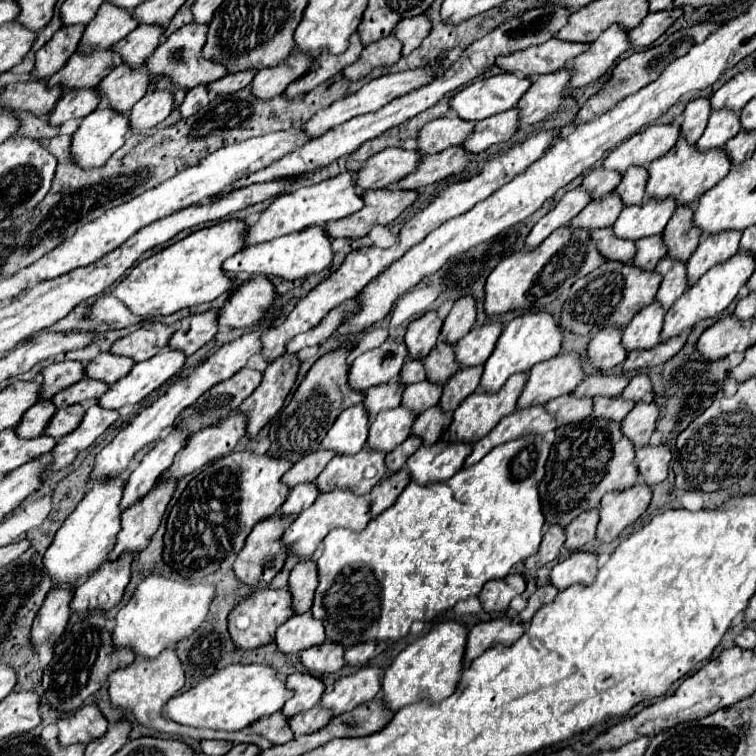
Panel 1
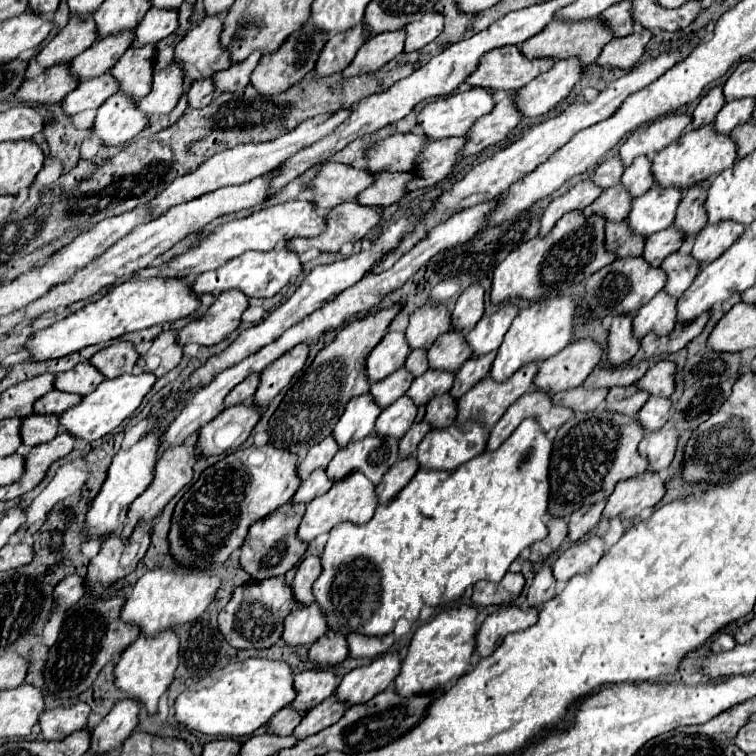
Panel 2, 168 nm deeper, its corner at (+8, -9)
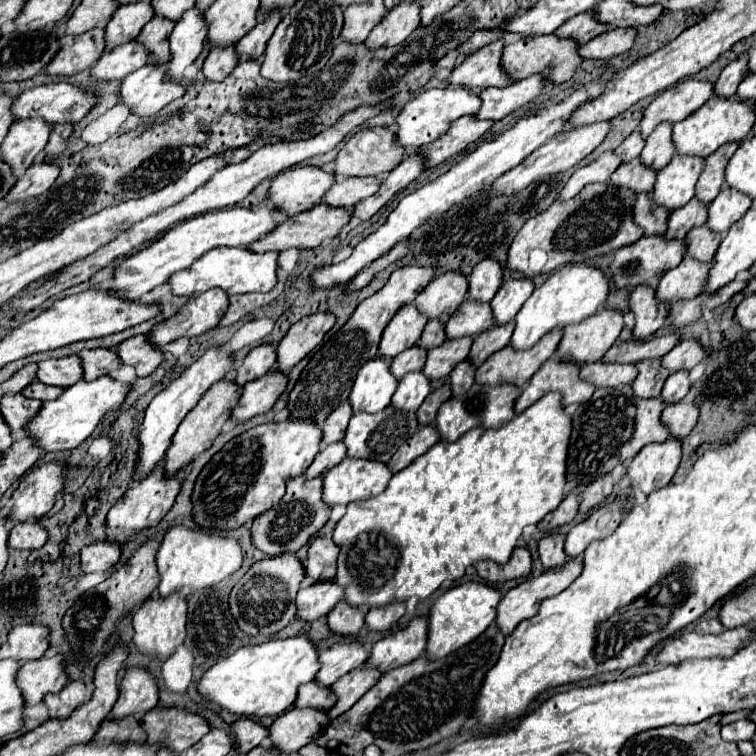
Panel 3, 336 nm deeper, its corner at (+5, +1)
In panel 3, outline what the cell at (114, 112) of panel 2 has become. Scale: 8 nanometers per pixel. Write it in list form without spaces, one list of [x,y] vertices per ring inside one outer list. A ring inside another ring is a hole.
[[[150,64],[128,74],[120,86],[120,102],[140,118],[156,116],[182,94],[184,88],[180,84],[162,84],[162,68],[150,68]]]

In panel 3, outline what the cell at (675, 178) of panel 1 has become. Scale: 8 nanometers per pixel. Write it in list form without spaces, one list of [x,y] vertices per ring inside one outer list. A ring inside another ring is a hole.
[[[710,96],[710,100],[698,108],[694,114],[690,114],[686,120],[674,124],[672,130],[672,142],[676,148],[676,154],[680,156],[698,156],[708,158],[714,154],[722,144],[728,142],[742,142],[754,126],[754,110],[752,104],[740,102],[736,98],[718,98]]]

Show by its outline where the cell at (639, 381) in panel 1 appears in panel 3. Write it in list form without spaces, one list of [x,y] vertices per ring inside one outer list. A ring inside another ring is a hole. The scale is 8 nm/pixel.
[[[696,340],[678,342],[666,356],[662,356],[662,368],[668,372],[692,370],[704,358],[704,350]]]

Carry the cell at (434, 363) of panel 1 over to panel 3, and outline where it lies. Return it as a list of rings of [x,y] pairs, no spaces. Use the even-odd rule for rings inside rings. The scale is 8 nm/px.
[[[464,300],[458,312],[446,322],[446,338],[456,340],[464,336],[478,336],[484,330],[492,328],[492,316],[490,316],[490,304]]]

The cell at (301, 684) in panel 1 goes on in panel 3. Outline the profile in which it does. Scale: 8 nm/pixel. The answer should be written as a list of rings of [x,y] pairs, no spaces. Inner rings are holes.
[[[338,642],[318,654],[320,670],[316,674],[318,686],[332,686],[338,678],[366,662],[366,648],[358,642]]]

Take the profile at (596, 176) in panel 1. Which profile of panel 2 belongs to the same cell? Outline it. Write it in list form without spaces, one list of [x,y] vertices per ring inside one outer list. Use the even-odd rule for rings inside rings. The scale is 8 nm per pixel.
[[[611,156],[601,166],[597,166],[597,170],[593,174],[593,180],[595,180],[595,184],[599,184],[605,190],[605,188],[609,188],[609,186],[613,186],[613,184],[617,184],[621,180],[623,170],[625,170],[625,166],[623,166],[621,158]]]

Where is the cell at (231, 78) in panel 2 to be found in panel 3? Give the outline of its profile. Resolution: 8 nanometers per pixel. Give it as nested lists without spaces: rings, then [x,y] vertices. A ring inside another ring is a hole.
[[[270,12],[268,16],[264,16],[262,20],[258,20],[258,24],[252,28],[252,32],[248,32],[238,44],[236,44],[236,52],[240,60],[258,60],[264,54],[266,42],[270,40],[274,28],[280,22],[280,14]]]

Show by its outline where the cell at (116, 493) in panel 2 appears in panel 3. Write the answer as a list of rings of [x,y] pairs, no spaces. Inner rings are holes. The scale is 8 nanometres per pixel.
[[[210,348],[206,350],[180,378],[176,378],[166,390],[162,390],[160,394],[154,396],[154,400],[150,402],[150,406],[146,408],[146,416],[144,416],[144,422],[142,422],[142,428],[138,432],[138,458],[136,458],[136,466],[134,466],[134,474],[132,474],[132,480],[130,484],[134,482],[140,482],[144,480],[152,470],[154,466],[164,458],[166,454],[166,448],[170,446],[172,442],[172,436],[178,428],[178,424],[184,420],[184,416],[198,404],[198,400],[202,398],[202,394],[218,380],[222,380],[228,372],[232,372],[236,366],[230,358],[230,354],[226,352],[220,352],[220,348]]]

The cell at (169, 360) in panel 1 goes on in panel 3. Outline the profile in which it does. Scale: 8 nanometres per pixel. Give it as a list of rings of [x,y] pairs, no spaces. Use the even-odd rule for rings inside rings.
[[[102,376],[92,382],[80,380],[74,386],[66,388],[58,400],[42,404],[38,416],[28,424],[28,436],[38,438],[44,452],[72,450],[78,444],[82,444],[88,436],[92,436],[92,432],[96,430],[96,426],[102,422],[102,418],[108,412],[120,410],[126,396],[130,394],[130,390],[132,390],[130,382],[120,382],[110,376]]]

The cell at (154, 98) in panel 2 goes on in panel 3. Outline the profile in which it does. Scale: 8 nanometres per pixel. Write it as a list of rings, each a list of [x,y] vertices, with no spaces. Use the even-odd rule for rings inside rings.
[[[190,8],[174,26],[170,36],[170,62],[166,64],[166,82],[180,82],[184,70],[202,52],[206,40],[204,16]]]

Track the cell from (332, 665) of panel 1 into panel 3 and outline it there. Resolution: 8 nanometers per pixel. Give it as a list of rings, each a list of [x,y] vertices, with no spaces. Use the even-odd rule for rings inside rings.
[[[338,602],[336,608],[328,614],[328,628],[340,636],[358,636],[364,626],[366,608],[350,608],[346,602]]]

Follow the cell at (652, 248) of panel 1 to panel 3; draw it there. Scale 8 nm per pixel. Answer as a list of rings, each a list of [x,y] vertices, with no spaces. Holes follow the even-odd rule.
[[[692,198],[686,206],[670,212],[664,238],[668,238],[668,240],[684,238],[692,228],[702,226],[706,222],[706,218],[708,216],[704,216],[704,204],[698,202],[696,198]]]

